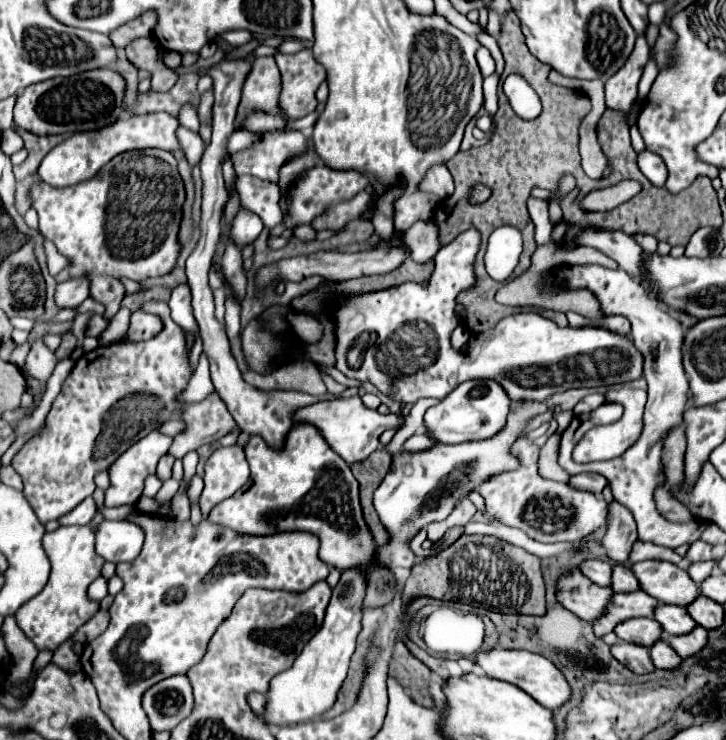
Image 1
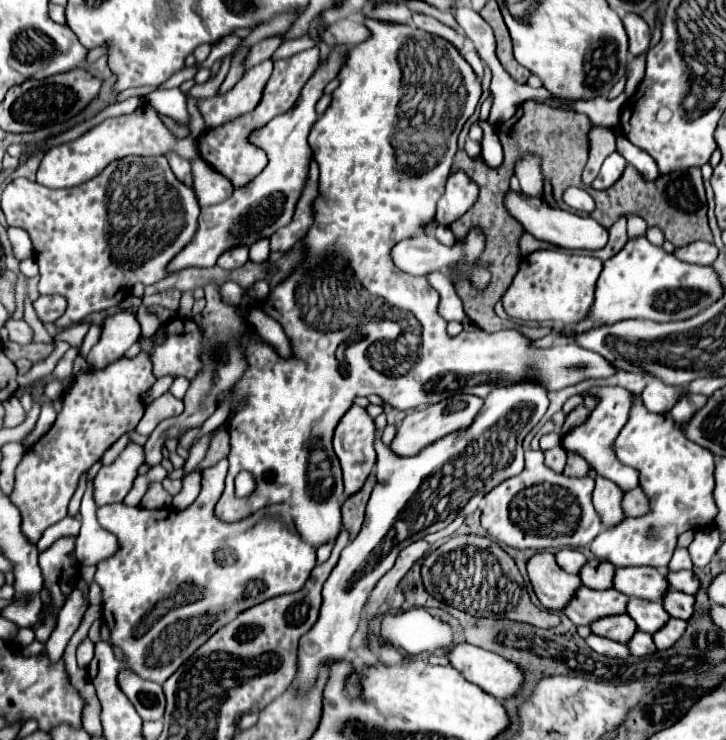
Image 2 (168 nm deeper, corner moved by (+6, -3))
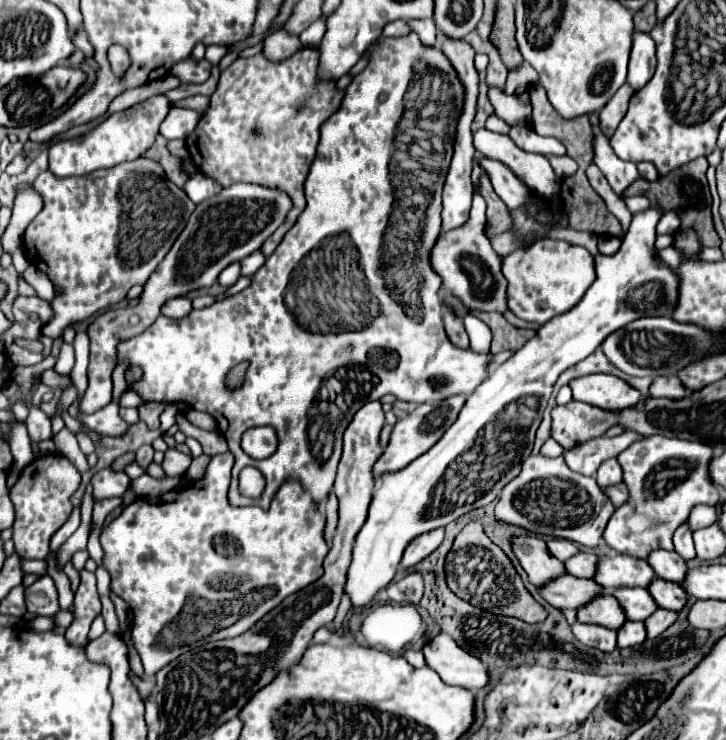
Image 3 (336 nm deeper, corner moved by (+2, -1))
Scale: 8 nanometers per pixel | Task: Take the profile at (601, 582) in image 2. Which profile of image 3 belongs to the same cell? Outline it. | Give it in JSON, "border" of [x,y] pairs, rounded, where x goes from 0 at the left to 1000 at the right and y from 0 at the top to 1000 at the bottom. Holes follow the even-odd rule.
{"border":[[[798,745],[795,753],[784,753],[784,758],[778,758],[778,769],[789,777],[789,780],[803,780],[803,782],[817,782],[820,769],[822,769],[822,753],[814,747],[803,747]]]}

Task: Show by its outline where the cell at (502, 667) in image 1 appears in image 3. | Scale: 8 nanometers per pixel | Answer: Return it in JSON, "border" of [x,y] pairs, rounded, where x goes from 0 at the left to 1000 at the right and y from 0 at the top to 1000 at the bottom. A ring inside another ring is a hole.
{"border":[[[607,855],[591,864],[580,880],[588,901],[594,901],[613,923],[649,934],[671,926],[671,899],[635,877],[618,858]]]}

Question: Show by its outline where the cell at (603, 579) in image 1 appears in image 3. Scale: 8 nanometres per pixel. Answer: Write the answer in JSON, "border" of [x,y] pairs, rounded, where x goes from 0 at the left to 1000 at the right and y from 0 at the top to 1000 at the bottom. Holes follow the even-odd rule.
{"border":[[[753,726],[751,731],[753,731],[753,742],[756,742],[756,747],[764,750],[770,758],[778,758],[778,755],[784,755],[787,750],[792,750],[792,747],[798,745],[798,742],[795,742],[787,731],[781,731],[781,728]]]}

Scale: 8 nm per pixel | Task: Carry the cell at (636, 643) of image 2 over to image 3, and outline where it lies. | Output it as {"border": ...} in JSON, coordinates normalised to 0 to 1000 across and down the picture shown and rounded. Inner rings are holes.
{"border":[[[861,839],[855,850],[850,850],[850,874],[875,874],[888,866],[888,847],[883,839]]]}

